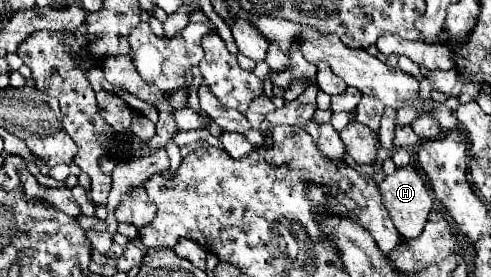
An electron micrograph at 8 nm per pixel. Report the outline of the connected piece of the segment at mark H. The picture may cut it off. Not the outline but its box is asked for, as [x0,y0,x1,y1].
[378,164,432,238]

